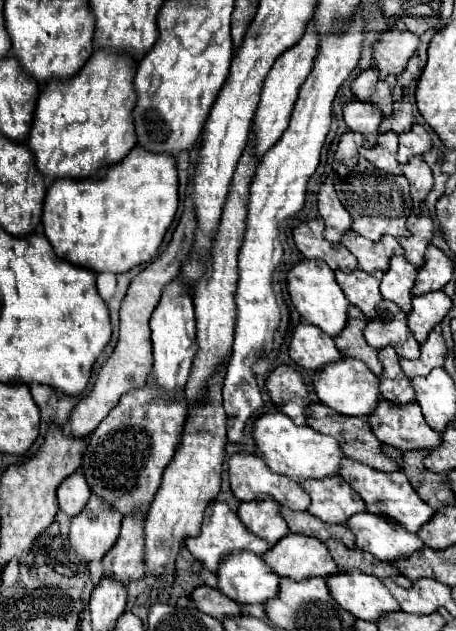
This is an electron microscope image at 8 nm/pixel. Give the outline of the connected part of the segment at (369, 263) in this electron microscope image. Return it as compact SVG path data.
M347 229L341 237L341 243L357 257L359 269L365 273L373 273L377 269L387 271L389 259L393 255L403 255L403 247L397 243L395 237L389 237L389 235L385 235L379 243L375 243Z

